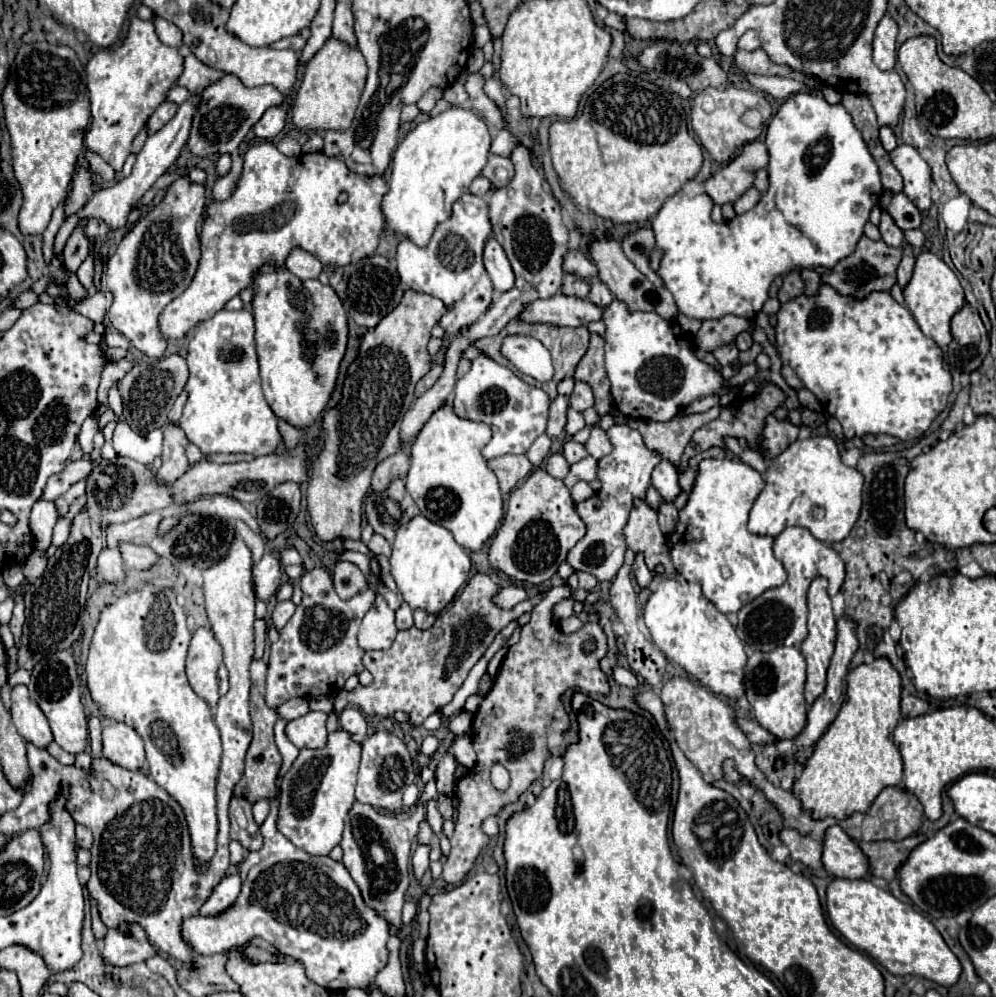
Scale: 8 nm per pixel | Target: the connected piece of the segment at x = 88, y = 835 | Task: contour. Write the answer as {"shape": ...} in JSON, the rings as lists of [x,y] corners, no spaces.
{"shape":[[[76,824],[75,827],[76,844],[79,848],[90,850],[93,845],[93,835],[87,827]]]}

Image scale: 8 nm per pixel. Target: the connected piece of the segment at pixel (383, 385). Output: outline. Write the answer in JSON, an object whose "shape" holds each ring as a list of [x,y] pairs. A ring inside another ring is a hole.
{"shape":[[[407,290],[399,306],[387,314],[377,328],[369,330],[359,346],[359,356],[347,370],[347,378],[343,384],[343,400],[337,408],[325,410],[323,414],[323,450],[313,462],[313,472],[307,488],[307,504],[309,516],[313,524],[313,532],[321,542],[333,542],[335,538],[359,538],[361,536],[361,518],[363,518],[363,502],[371,488],[371,476],[379,462],[387,456],[395,454],[401,446],[399,442],[399,426],[401,420],[415,402],[415,384],[431,370],[431,356],[427,352],[427,342],[431,338],[431,328],[441,320],[447,312],[447,306],[429,294],[419,294],[415,290]]]}

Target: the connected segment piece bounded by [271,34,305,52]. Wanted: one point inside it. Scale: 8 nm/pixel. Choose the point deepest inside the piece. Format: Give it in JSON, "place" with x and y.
{"place":[296,43]}

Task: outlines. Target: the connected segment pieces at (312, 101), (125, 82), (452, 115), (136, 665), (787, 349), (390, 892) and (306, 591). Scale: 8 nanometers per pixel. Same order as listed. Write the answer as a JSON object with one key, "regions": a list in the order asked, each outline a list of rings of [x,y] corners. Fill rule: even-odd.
{"regions":[[[[333,36],[307,62],[307,70],[293,106],[293,124],[297,128],[333,128],[345,130],[351,126],[359,96],[367,78],[367,64],[357,46],[343,44]]],[[[133,18],[125,42],[119,48],[97,52],[85,70],[93,116],[91,128],[85,134],[85,146],[97,152],[115,171],[120,171],[132,151],[135,136],[145,127],[155,108],[167,98],[169,90],[177,86],[183,72],[183,56],[177,48],[165,46],[157,38],[153,22]]],[[[457,106],[417,124],[397,146],[391,160],[389,190],[381,202],[385,228],[417,246],[427,246],[435,224],[451,216],[455,200],[467,192],[473,178],[485,168],[489,146],[491,134],[485,120]]],[[[147,586],[145,592],[125,594],[101,612],[87,658],[87,686],[91,698],[99,704],[101,716],[131,726],[143,738],[149,774],[183,808],[191,834],[191,852],[199,862],[205,864],[217,850],[215,782],[219,774],[221,738],[209,706],[193,692],[185,676],[189,640],[191,632],[187,628],[187,616],[173,598],[171,590]]],[[[823,284],[817,296],[799,296],[783,304],[775,330],[783,364],[791,366],[803,386],[817,396],[823,410],[841,422],[849,440],[865,434],[889,434],[899,440],[921,438],[947,406],[951,374],[943,368],[941,348],[919,330],[913,314],[897,304],[889,292],[873,292],[863,302],[857,302]]],[[[355,802],[345,820],[345,832],[341,840],[341,848],[345,852],[343,866],[349,870],[351,878],[359,886],[365,904],[369,908],[375,908],[375,912],[379,912],[379,916],[383,916],[383,920],[387,920],[387,924],[393,926],[397,932],[403,926],[401,908],[409,886],[407,866],[409,866],[411,842],[417,836],[417,828],[419,822],[423,820],[423,814],[425,810],[417,808],[417,812],[411,814],[409,818],[397,818],[381,814],[369,804]]],[[[313,568],[305,572],[299,580],[303,590],[303,602],[297,606],[291,620],[281,628],[279,640],[271,644],[269,674],[267,674],[267,694],[265,700],[271,708],[297,696],[319,696],[329,692],[337,696],[349,676],[363,672],[363,650],[357,644],[357,630],[377,598],[373,588],[367,588],[343,602],[333,588],[331,576],[323,568]]]]}

